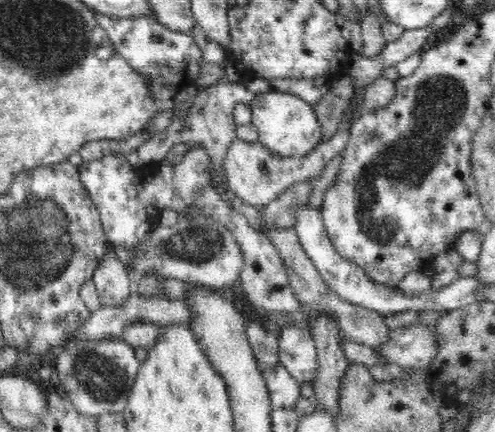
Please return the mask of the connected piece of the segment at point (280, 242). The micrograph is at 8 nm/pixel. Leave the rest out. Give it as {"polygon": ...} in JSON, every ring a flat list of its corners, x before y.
{"polygon":[[270,228,270,230,265,230,265,234,274,243,276,249,278,249,278,253,280,253,284,265,286,265,290,288,296,293,296,297,302,303,304,310,314,309,314,311,328,313,331,318,335,318,339,325,340,334,342,334,344,339,350,339,351,341,375,348,384,346,388,342,391,329,386,325,384,316,376,311,348,303,344,299,341,299,320,276,315,264,311,261,311,258,308,258,305,250,299,244,297,235,293,231]]}

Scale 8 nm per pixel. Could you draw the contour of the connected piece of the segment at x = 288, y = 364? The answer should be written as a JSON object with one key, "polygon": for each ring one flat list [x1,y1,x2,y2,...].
{"polygon":[[288,326,279,332,279,362,298,384,312,382,317,369,317,350,313,337,301,326]]}

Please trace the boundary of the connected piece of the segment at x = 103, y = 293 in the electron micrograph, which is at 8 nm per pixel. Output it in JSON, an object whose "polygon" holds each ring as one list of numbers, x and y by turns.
{"polygon":[[106,247,105,255,94,269,91,280,95,284,100,297,100,304,116,306,124,304,130,296,129,271,114,252,115,247]]}

